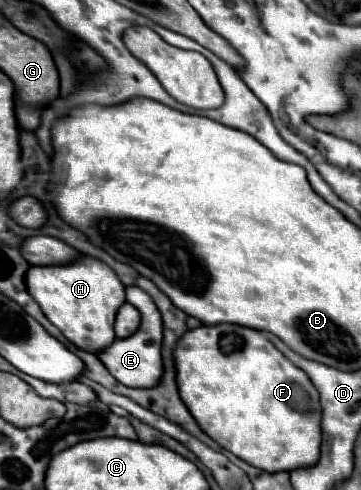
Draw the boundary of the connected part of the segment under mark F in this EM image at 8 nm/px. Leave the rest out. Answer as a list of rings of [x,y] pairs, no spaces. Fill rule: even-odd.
[[[202,325],[180,343],[176,343],[176,383],[180,397],[200,429],[212,437],[220,447],[244,459],[252,467],[264,471],[292,471],[296,467],[310,467],[320,457],[320,403],[318,391],[310,383],[308,375],[294,367],[260,331],[240,325]]]

